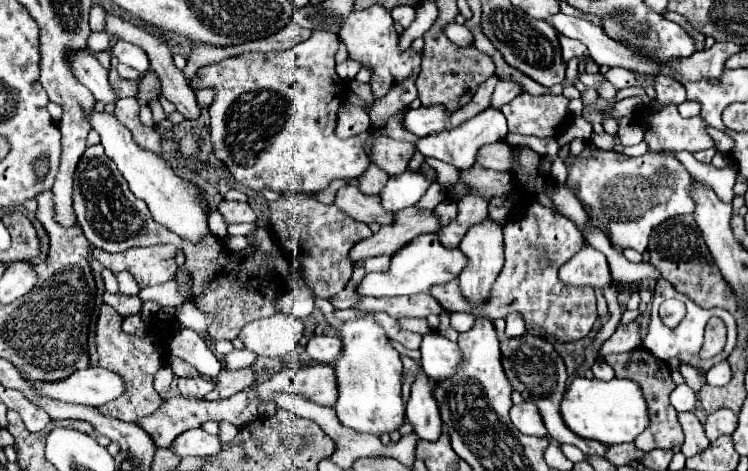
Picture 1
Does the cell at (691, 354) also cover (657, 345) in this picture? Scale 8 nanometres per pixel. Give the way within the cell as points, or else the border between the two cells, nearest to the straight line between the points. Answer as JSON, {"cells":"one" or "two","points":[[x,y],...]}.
{"cells":"one","points":[[676,343]]}

